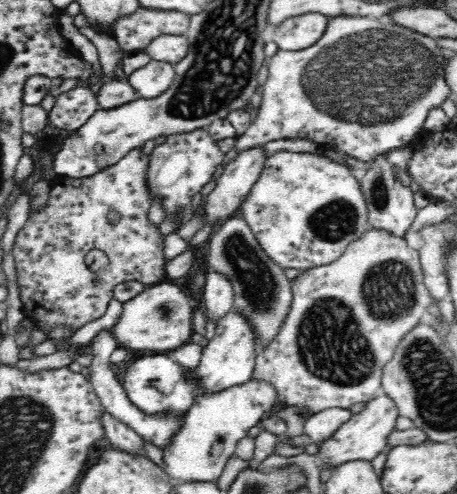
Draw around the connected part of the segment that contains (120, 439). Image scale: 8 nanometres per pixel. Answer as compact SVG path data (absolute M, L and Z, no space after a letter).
M103 410L103 414L101 414L101 425L103 425L103 432L111 445L117 446L129 454L146 454L141 436L106 410Z

